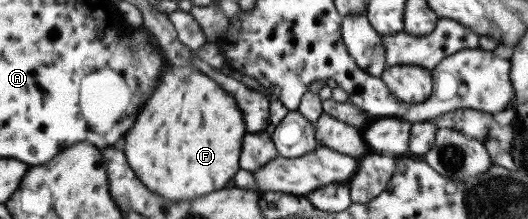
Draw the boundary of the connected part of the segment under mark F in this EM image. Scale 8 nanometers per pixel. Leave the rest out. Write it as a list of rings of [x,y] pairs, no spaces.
[[[167,64],[156,80],[156,88],[137,113],[134,125],[124,135],[124,145],[119,148],[124,149],[134,175],[153,193],[167,201],[188,201],[222,189],[232,179],[239,169],[238,153],[244,131],[244,118],[232,94],[196,68]]]

